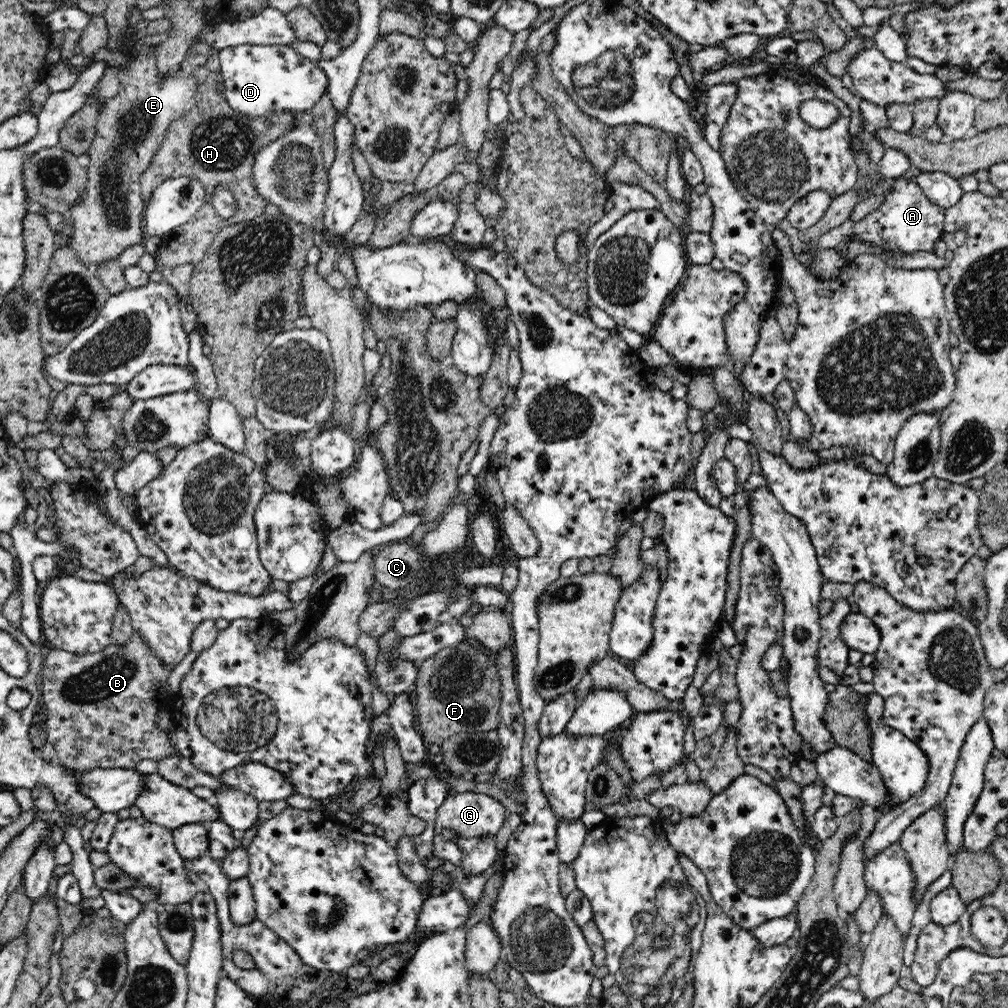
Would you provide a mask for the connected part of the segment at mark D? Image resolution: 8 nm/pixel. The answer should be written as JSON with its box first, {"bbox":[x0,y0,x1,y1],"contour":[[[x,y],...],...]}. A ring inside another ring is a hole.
{"bbox":[218,44,329,120],"contour":[[[238,44],[236,46],[228,46],[222,48],[218,52],[218,58],[220,62],[220,67],[222,67],[221,73],[223,74],[223,90],[222,94],[226,95],[226,103],[231,107],[231,110],[237,114],[242,114],[247,118],[252,118],[253,120],[268,120],[272,114],[295,114],[300,115],[302,113],[310,112],[312,108],[318,103],[318,100],[322,99],[322,96],[328,90],[329,84],[325,73],[316,66],[316,63],[313,63],[310,59],[305,58],[303,55],[300,55],[294,47],[286,45],[257,45],[257,44]]]}

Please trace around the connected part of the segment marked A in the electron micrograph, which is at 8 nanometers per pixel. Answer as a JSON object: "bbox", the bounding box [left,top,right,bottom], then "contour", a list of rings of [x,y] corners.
{"bbox":[851,180,945,252],"contour":[[[895,180],[886,202],[856,223],[851,238],[867,240],[875,247],[883,246],[895,252],[930,252],[944,231],[945,209],[933,204],[913,180]]]}

